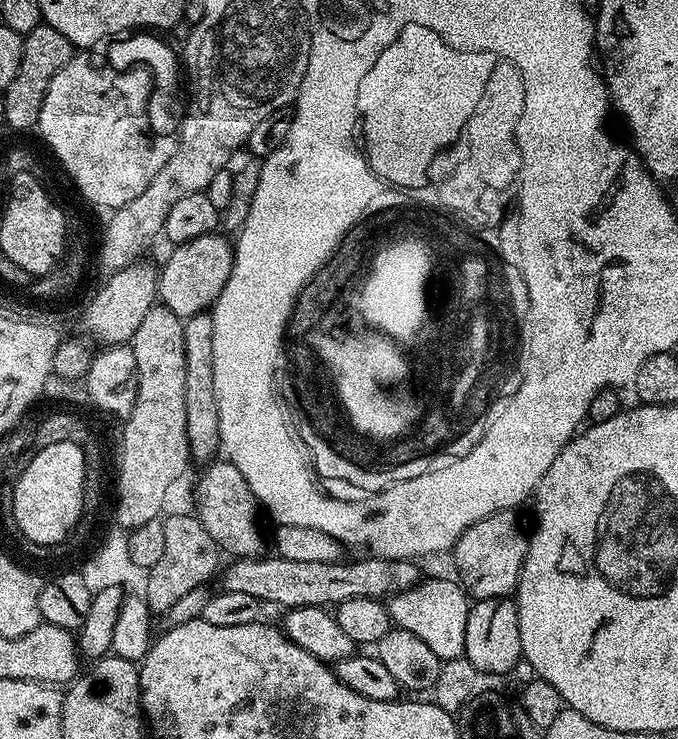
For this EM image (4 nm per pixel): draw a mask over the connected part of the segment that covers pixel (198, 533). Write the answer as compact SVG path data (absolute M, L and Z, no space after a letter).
M195 515L163 517L164 537L166 546L162 549L162 558L147 573L148 585L142 589L148 609L154 614L165 614L174 606L174 602L184 594L209 583L216 572L216 556L218 549L214 538L206 534L202 522Z

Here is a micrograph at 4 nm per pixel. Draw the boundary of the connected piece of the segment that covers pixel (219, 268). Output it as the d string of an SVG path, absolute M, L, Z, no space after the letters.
M221 234L199 236L173 247L164 268L159 269L156 295L174 315L187 318L211 309L232 273L233 245Z

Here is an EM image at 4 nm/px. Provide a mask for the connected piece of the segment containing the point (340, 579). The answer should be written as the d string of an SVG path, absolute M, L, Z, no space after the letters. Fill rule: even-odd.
M275 554L269 556L269 560L233 559L232 565L224 572L223 591L250 594L261 602L269 600L272 604L281 604L281 609L284 610L302 606L328 608L354 598L383 601L389 594L412 588L422 576L422 573L412 565L415 563L407 559L389 560L369 555L368 560L356 560L353 564L344 564L345 562L327 564L326 562L290 562Z

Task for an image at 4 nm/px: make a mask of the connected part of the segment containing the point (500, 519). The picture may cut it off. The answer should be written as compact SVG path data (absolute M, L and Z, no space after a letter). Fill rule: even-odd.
M505 510L494 516L487 516L471 524L456 539L454 553L456 564L468 579L467 587L472 587L471 595L476 600L508 598L515 593L520 583L520 571L524 568L524 556L528 553L526 532L516 525L511 511Z

